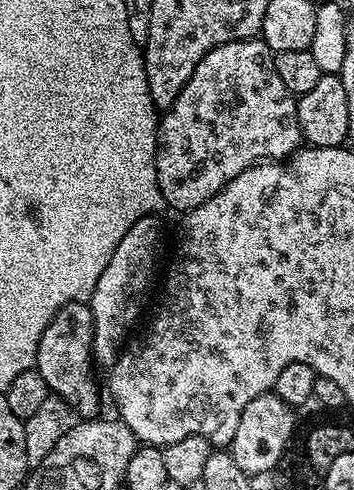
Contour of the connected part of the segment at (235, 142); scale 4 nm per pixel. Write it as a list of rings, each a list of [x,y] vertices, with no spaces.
[[[261,38],[253,40],[237,40],[228,44],[216,46],[192,70],[192,78],[188,78],[186,85],[180,90],[180,94],[174,99],[174,104],[161,117],[158,126],[158,152],[156,154],[156,178],[162,191],[163,201],[167,205],[171,204],[179,214],[191,212],[194,208],[199,208],[201,204],[208,202],[213,196],[217,195],[222,188],[228,186],[240,174],[263,162],[282,162],[294,155],[303,147],[304,141],[302,131],[298,125],[298,101],[295,96],[287,90],[284,82],[280,82],[280,74],[276,74],[274,65],[275,53],[271,52],[266,41]]]

